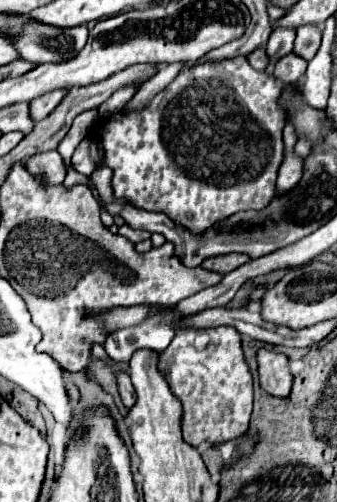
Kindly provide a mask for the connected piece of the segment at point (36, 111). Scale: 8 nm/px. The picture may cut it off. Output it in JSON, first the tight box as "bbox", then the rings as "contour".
{"bbox":[30,89,66,123],"contour":[[[56,89],[56,91],[50,91],[50,93],[30,101],[30,117],[32,117],[32,121],[38,123],[40,119],[44,119],[62,101],[64,95],[66,95],[66,89]]]}

